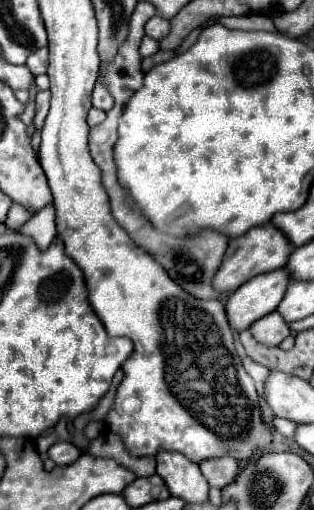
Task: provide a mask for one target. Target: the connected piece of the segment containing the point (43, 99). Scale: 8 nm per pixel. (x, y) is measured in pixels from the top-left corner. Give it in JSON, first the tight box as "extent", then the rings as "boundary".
{"extent":[33,91,51,131],"boundary":[[[39,91],[37,97],[35,97],[35,119],[33,119],[33,127],[37,131],[43,129],[45,117],[49,113],[49,99],[51,99],[51,93],[49,91]]]}

